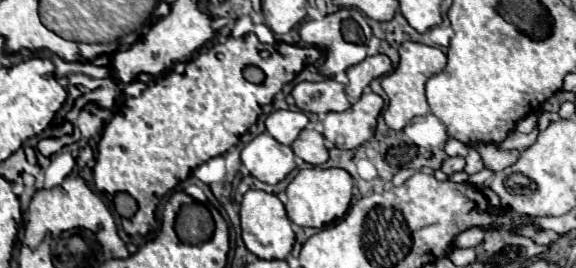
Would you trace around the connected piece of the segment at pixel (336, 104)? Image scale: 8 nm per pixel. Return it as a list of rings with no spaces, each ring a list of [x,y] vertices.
[[[326,78],[322,82],[300,82],[294,86],[292,96],[302,112],[328,114],[350,108],[344,84],[336,82],[334,78]]]

